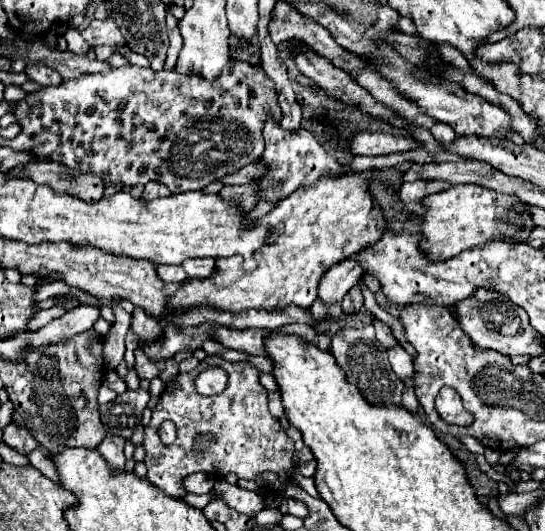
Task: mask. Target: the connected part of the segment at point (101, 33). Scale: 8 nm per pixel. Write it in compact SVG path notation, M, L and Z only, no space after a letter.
M93 20L87 30L81 32L81 36L85 38L85 42L89 46L101 46L101 44L107 44L107 46L121 46L125 44L125 38L121 36L121 30L117 28L117 24L113 20Z

